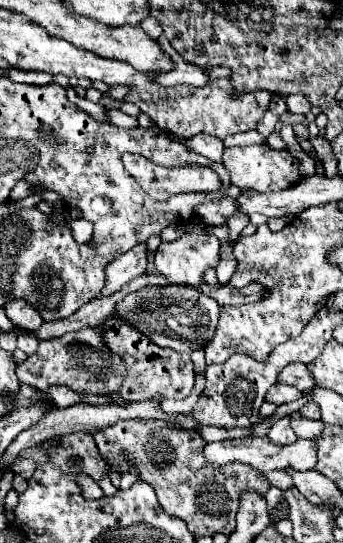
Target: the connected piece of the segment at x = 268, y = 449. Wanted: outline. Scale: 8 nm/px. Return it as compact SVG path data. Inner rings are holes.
M247 437L247 439L225 439L217 443L209 443L205 447L205 457L211 463L227 465L227 463L245 463L259 471L271 471L271 469L293 469L293 471L309 471L317 463L317 445L311 439L297 439L291 445L277 445L269 437Z

